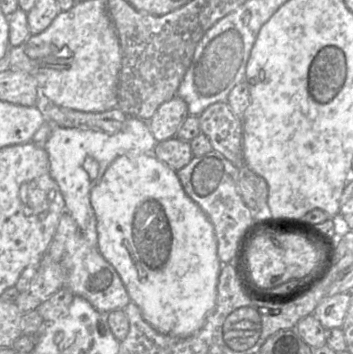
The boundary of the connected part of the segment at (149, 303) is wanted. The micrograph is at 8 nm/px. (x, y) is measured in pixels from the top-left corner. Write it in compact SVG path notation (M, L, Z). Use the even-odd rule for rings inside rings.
M152 153L121 155L108 166L101 180L92 188L90 203L97 220L97 248L117 271L130 300L139 307L146 322L159 333L174 337L189 337L198 332L216 306L217 283L222 263L217 255L214 227L202 209L185 193L176 171L162 163Z

